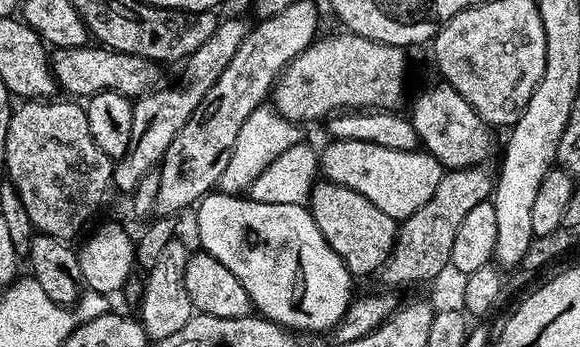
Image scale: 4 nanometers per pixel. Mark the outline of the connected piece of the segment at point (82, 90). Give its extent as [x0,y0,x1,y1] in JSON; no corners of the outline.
[49,46,159,98]

